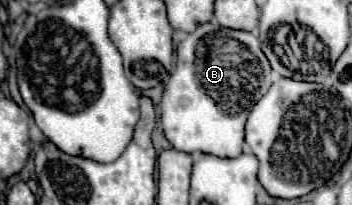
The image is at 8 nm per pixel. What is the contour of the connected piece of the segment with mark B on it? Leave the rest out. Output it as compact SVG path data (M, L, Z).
M219 23L199 25L177 45L177 63L161 99L161 125L173 149L239 157L243 153L243 125L251 107L271 87L271 65L253 33L223 29Z

